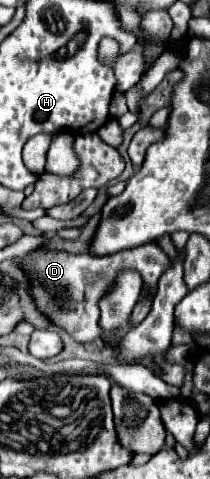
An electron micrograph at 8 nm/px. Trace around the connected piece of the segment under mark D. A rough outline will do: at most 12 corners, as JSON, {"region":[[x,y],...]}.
{"region":[[157,242],[113,256],[35,248],[29,294],[75,342],[101,336],[99,300],[123,270],[155,294],[173,260]]}

